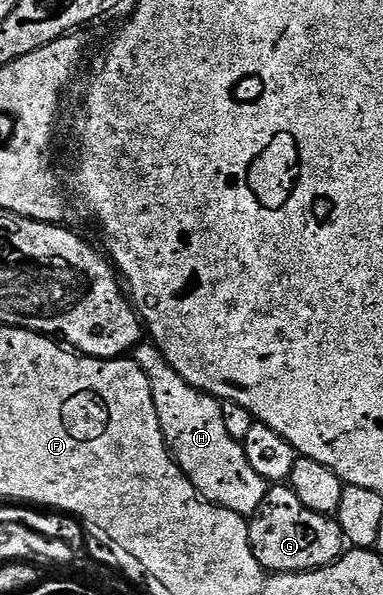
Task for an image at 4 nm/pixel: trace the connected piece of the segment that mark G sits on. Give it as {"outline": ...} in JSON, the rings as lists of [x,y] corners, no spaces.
{"outline":[[[269,486],[262,505],[258,505],[258,509],[250,517],[248,540],[252,546],[254,557],[264,567],[265,572],[294,575],[298,571],[317,571],[319,567],[328,567],[331,563],[336,562],[345,550],[346,544],[335,518],[319,515],[299,505],[288,507],[288,499],[290,503],[290,491],[287,486]]]}

